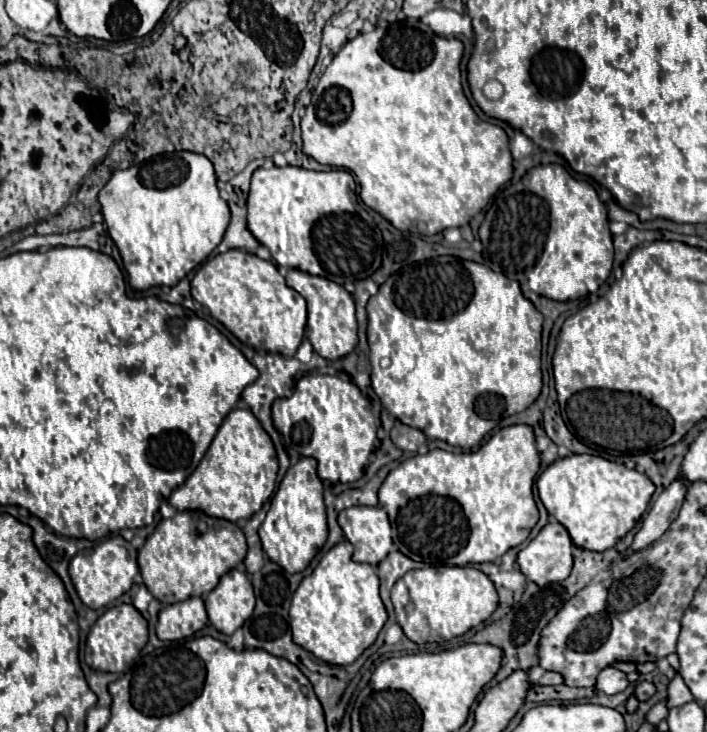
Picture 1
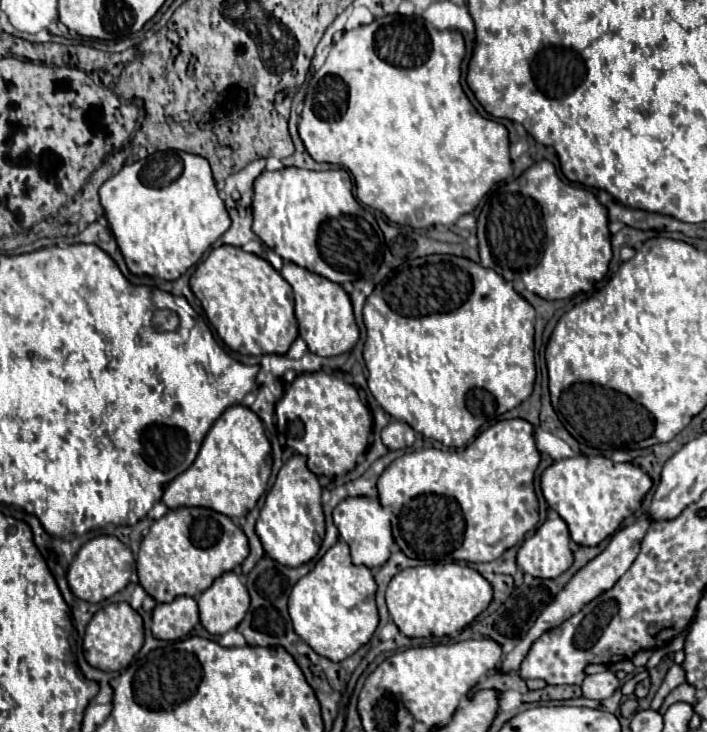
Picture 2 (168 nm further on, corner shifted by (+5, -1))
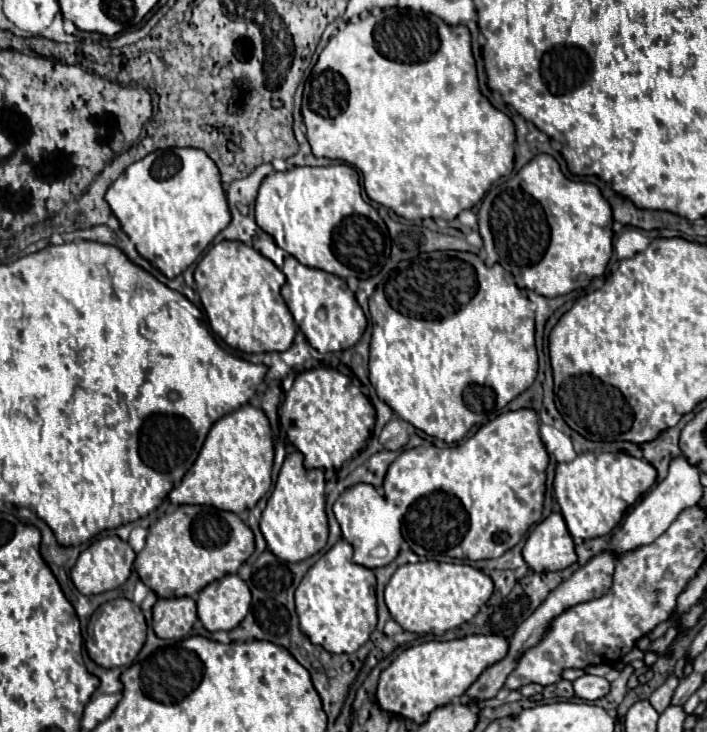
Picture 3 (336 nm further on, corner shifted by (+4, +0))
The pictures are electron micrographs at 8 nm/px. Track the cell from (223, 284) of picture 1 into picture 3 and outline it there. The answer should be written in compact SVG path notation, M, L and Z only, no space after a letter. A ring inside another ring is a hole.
M232 240L214 244L198 262L194 280L212 330L228 346L242 352L284 352L292 346L296 324L280 296L286 276L258 250Z

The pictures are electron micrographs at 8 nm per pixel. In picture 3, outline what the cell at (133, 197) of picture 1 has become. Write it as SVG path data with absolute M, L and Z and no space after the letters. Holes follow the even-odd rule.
M180 148L180 150L156 150L142 160L130 164L118 180L108 188L106 200L120 220L122 230L136 244L142 258L158 266L166 278L182 274L214 240L214 236L230 224L230 210L226 194L222 190L220 172L214 160L200 148Z

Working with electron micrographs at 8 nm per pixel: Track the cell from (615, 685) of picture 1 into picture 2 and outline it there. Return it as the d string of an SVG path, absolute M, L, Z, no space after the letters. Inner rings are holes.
M605 671L605 673L597 673L597 675L587 675L581 689L583 689L583 697L587 699L607 699L615 693L615 689L619 687L619 679L615 677L613 671Z

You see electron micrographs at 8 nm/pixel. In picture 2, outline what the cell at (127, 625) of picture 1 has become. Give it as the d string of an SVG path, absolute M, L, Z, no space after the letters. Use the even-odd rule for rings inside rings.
M109 603L99 609L87 625L83 639L83 655L91 667L101 671L119 671L131 663L143 645L143 619L129 603Z

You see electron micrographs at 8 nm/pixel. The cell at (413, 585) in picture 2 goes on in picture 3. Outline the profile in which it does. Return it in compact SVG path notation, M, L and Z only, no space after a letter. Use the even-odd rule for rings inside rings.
M416 562L400 566L388 586L386 604L392 618L408 632L440 636L472 620L492 594L492 580L482 570L458 562Z

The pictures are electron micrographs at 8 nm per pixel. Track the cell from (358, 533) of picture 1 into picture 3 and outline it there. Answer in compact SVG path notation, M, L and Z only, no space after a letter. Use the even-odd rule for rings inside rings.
M356 484L346 488L338 500L334 502L334 516L342 528L342 536L352 544L354 548L354 562L366 568L378 568L388 566L400 551L402 544L402 512L386 502L383 494L376 490L372 484ZM384 548L384 554L378 554L378 550Z

